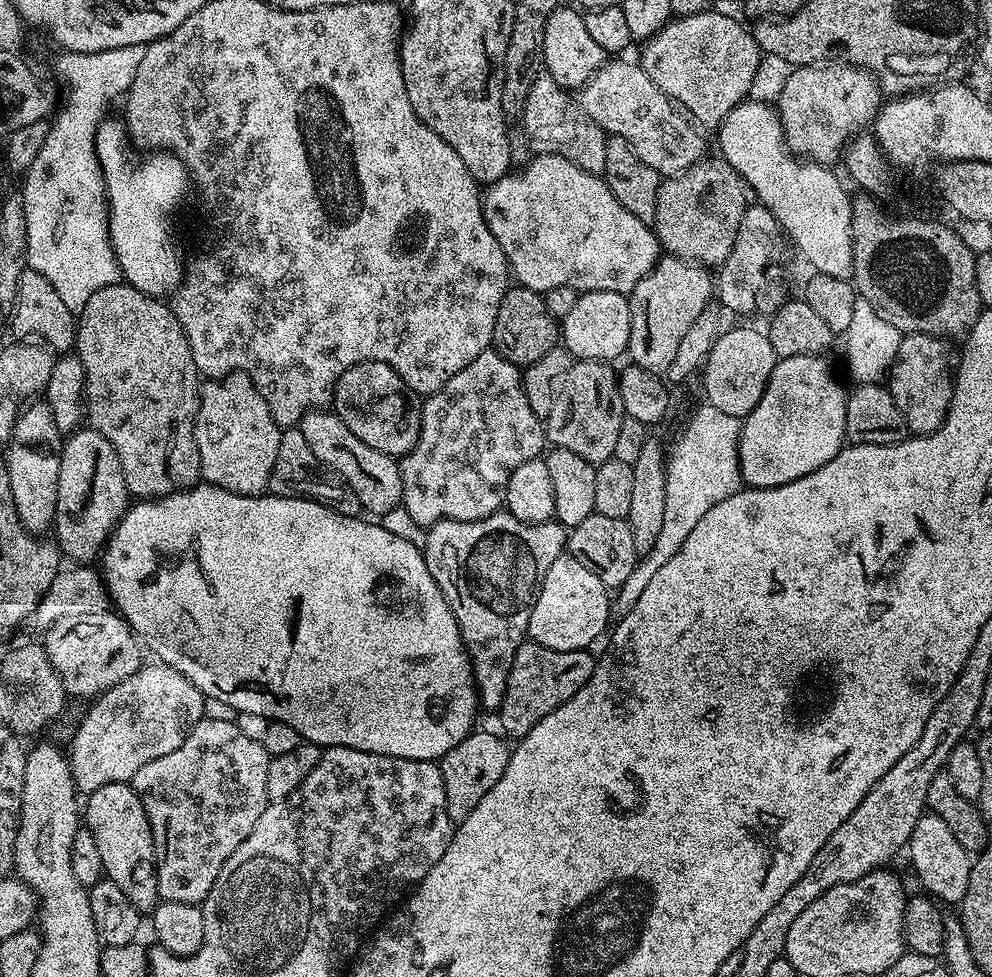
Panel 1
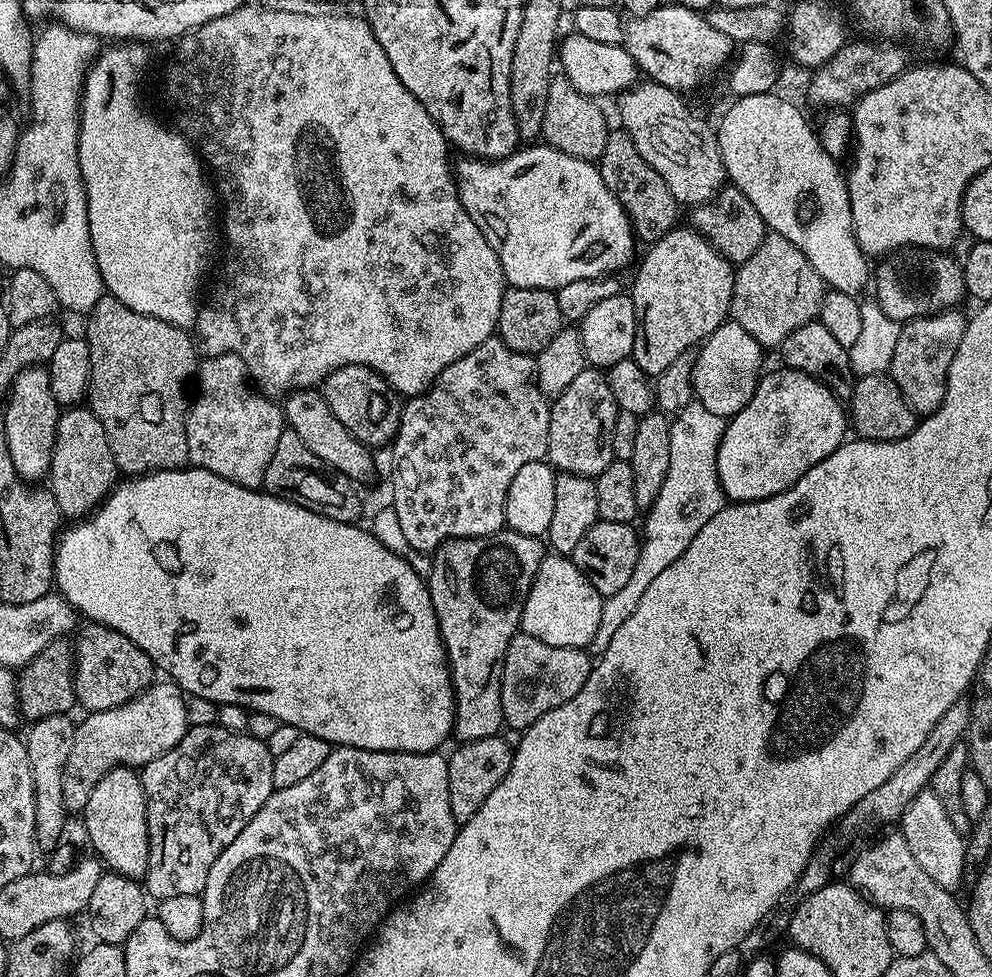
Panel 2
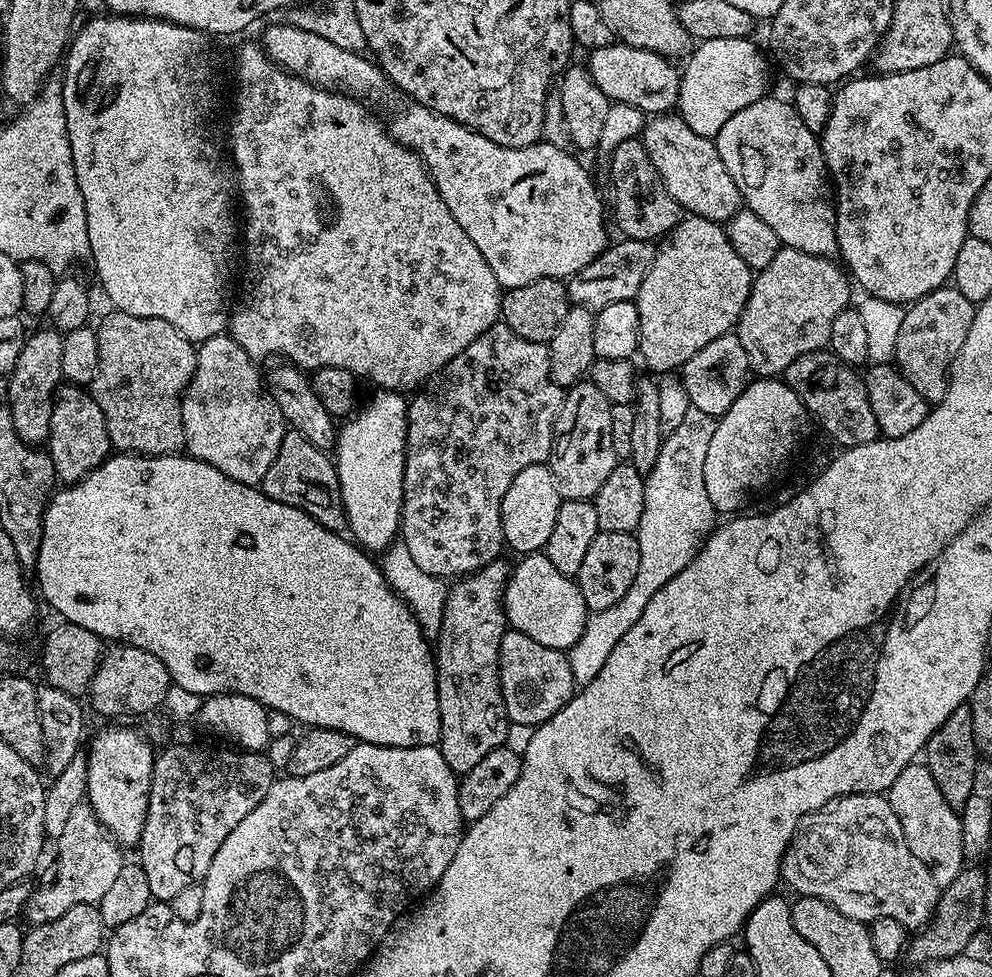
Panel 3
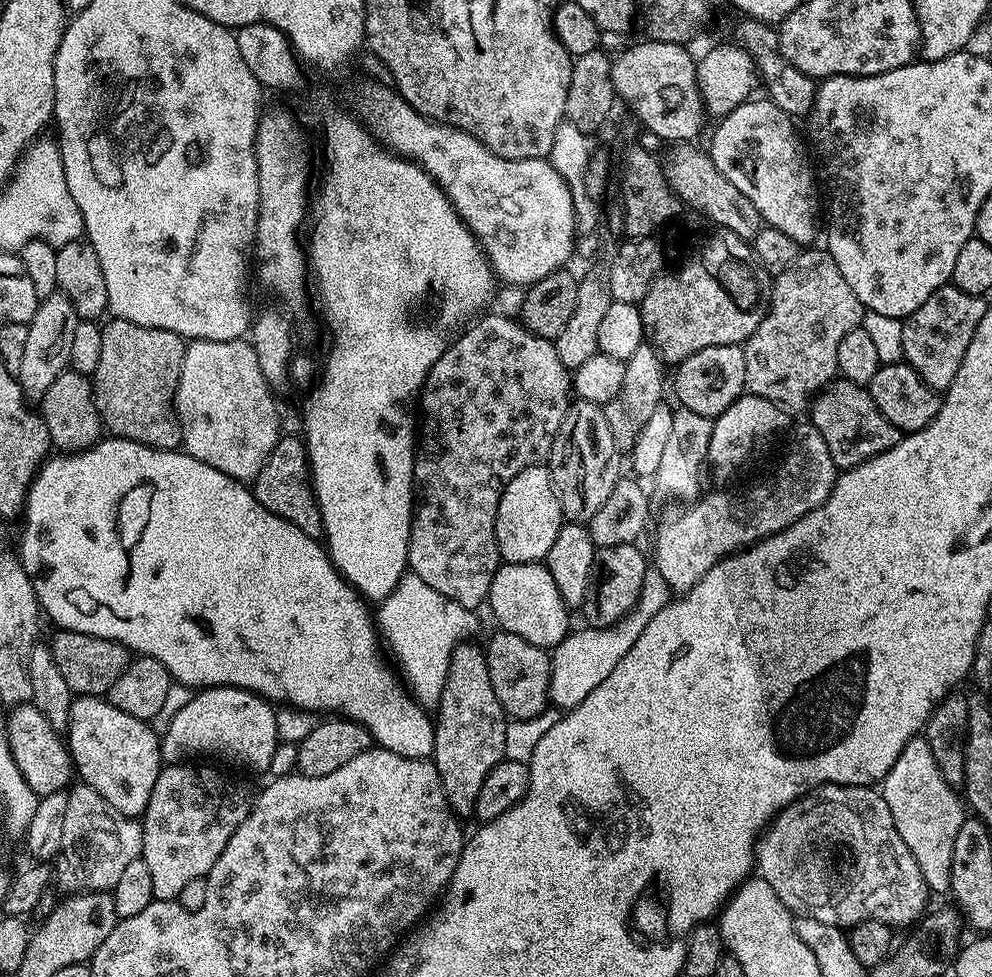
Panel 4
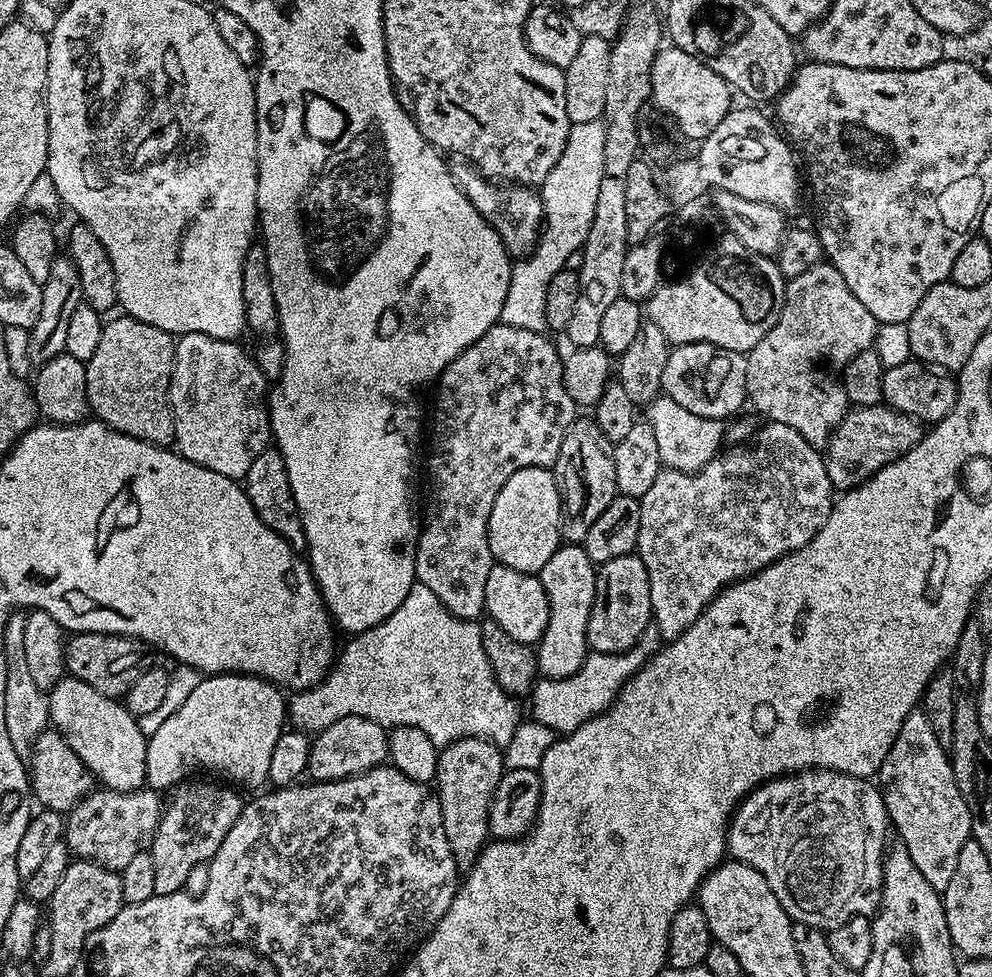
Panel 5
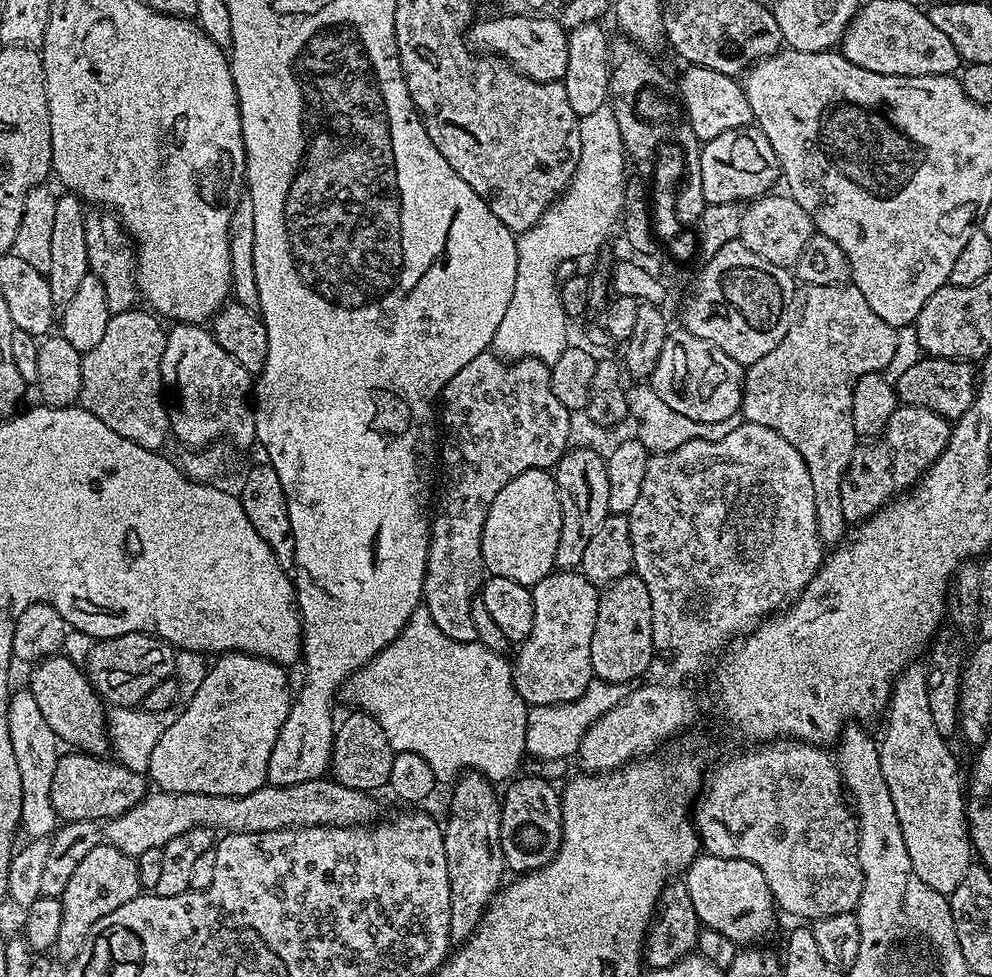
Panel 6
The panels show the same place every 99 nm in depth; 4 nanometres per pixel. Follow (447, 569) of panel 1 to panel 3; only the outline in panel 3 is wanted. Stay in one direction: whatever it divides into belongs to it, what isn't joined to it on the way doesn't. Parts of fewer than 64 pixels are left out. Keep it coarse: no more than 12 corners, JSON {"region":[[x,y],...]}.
{"region":[[503,559],[459,577],[434,636],[446,766],[509,743]]}

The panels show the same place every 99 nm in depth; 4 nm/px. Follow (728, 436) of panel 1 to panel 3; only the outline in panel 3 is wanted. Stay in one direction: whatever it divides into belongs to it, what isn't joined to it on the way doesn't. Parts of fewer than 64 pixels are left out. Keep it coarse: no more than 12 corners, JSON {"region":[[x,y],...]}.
{"region":[[692,407],[646,473],[622,602],[567,649],[577,685],[696,557],[714,509],[714,417]]}

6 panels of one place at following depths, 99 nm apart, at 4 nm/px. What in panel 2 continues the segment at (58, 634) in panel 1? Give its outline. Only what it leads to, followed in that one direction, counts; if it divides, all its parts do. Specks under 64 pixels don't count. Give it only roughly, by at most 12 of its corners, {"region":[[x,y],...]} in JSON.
{"region":[[85,623],[76,702],[110,710],[157,679],[126,634]]}

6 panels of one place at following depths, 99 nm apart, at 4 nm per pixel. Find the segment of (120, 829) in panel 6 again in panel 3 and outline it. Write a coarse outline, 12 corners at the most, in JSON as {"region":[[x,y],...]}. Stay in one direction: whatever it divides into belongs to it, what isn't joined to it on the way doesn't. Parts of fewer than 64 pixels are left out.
{"region":[[87,806],[70,814],[29,925],[99,905],[126,863]]}

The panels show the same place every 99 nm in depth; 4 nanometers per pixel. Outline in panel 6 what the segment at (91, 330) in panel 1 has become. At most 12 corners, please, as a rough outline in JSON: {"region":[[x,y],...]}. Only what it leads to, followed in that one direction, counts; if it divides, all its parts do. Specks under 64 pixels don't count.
{"region":[[151,311],[109,315],[79,403],[151,452],[170,440]]}

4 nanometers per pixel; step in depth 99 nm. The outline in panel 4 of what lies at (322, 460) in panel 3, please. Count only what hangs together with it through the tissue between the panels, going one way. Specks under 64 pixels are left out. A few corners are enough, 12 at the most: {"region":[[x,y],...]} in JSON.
{"region":[[281,435],[250,484],[308,536],[324,530],[301,437]]}

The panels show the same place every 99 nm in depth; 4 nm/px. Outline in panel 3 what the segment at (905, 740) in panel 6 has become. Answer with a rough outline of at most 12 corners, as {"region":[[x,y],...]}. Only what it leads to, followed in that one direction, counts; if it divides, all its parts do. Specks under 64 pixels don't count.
{"region":[[927,763],[886,795],[941,890],[966,867],[960,813]]}

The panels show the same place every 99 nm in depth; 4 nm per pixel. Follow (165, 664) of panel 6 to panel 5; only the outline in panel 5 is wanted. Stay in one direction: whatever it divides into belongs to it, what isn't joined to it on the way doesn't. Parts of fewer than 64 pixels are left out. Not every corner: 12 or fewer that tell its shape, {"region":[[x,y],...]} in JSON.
{"region":[[111,632],[65,643],[67,675],[123,698],[145,645]]}

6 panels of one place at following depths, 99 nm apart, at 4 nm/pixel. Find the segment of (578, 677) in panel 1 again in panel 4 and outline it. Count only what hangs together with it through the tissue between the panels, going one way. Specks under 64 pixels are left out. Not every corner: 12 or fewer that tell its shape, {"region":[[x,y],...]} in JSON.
{"region":[[496,630],[484,657],[505,716],[550,704],[552,657]]}

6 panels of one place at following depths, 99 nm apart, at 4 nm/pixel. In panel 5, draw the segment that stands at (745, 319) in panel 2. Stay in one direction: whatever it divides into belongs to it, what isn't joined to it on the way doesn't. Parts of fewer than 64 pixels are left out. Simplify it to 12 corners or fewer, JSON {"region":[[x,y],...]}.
{"region":[[821,262],[746,353],[747,403],[823,449],[874,314]]}

